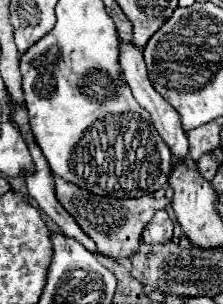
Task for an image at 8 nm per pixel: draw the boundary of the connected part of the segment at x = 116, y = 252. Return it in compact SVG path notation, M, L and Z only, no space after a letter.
M54 176L54 190L58 202L64 206L66 212L74 216L78 226L96 242L102 254L110 256L112 260L120 258L130 258L134 250L140 244L140 234L144 226L150 222L150 218L158 212L164 210L170 200L168 198L154 198L154 196L142 196L142 198L130 198L130 200L118 200L118 198L108 198L108 196L96 196L90 194L88 190L82 190L80 186L66 182L64 178Z

